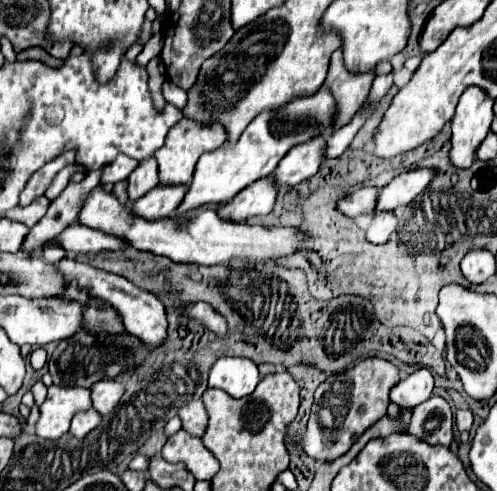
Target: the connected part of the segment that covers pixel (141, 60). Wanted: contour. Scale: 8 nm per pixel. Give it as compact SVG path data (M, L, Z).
M162 32L154 33L150 37L150 41L144 45L142 53L136 57L136 64L146 67L150 59L154 59L154 57L160 55L160 51L162 51Z

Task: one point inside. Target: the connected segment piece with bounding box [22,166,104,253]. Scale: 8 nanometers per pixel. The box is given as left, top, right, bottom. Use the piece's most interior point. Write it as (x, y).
(62, 211)

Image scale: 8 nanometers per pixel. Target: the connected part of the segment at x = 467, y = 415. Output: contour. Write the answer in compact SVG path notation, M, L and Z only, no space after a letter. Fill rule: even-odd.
M468 409L456 411L456 427L458 427L458 431L470 431L472 419L474 419L474 415Z

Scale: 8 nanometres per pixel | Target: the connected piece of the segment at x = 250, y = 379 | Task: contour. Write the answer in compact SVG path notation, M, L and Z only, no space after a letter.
M222 357L212 365L208 375L208 387L222 389L234 399L250 395L258 381L258 367L244 357Z

